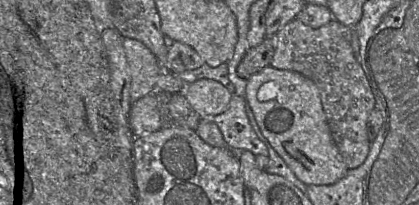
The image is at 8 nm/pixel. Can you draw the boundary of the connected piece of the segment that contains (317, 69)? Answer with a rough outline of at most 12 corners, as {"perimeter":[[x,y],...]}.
{"perimeter":[[295,18],[270,63],[316,84],[349,169],[369,153],[376,107],[353,26]]}

